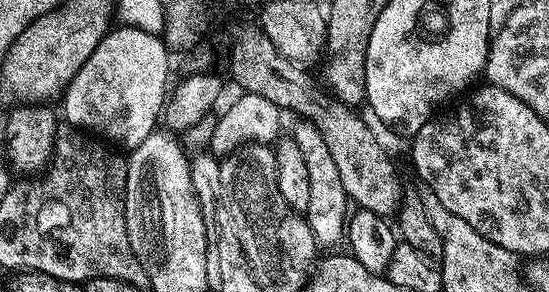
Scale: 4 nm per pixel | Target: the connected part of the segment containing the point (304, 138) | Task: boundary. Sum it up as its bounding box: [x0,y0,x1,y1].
[292,119,350,248]

